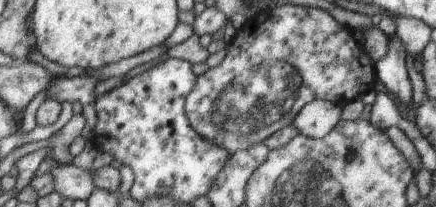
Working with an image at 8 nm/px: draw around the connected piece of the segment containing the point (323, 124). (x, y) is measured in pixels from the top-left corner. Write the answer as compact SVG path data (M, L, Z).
M314 99L298 112L292 126L310 138L325 137L340 120L341 107L331 101Z

